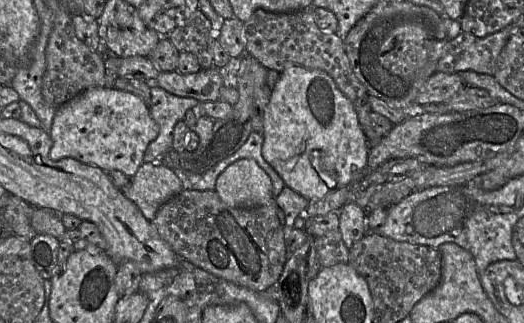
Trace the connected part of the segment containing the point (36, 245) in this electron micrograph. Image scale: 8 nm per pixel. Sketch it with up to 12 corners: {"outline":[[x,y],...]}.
{"outline":[[59,239],[30,240],[33,264],[45,280],[61,273]]}

